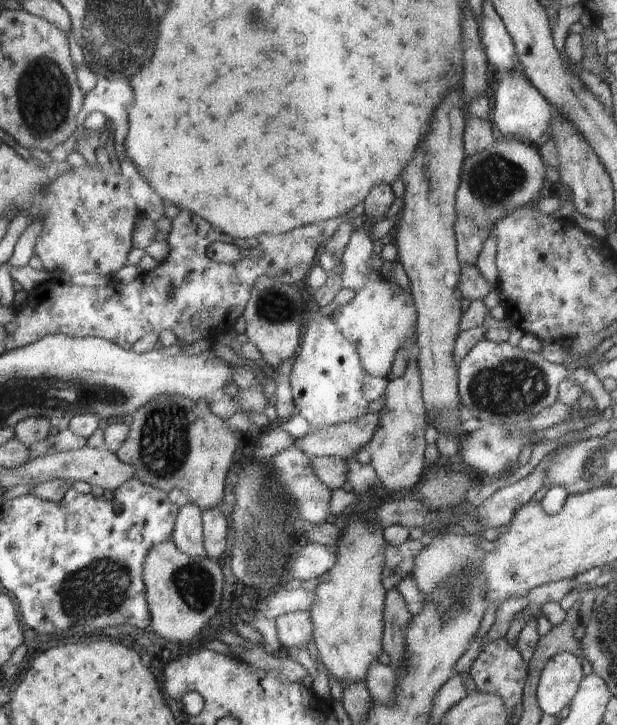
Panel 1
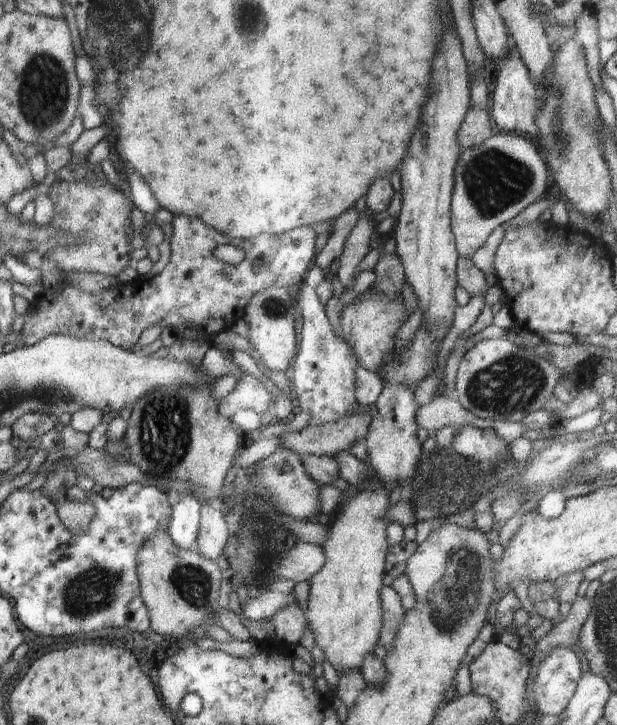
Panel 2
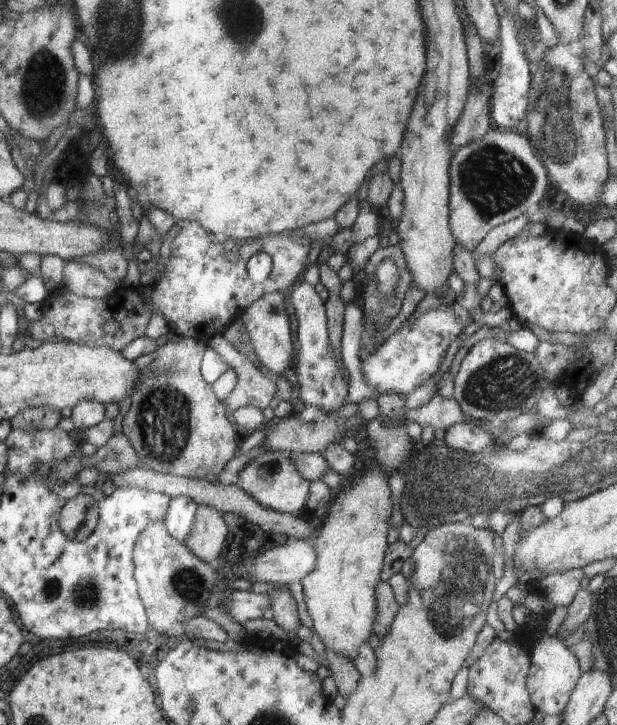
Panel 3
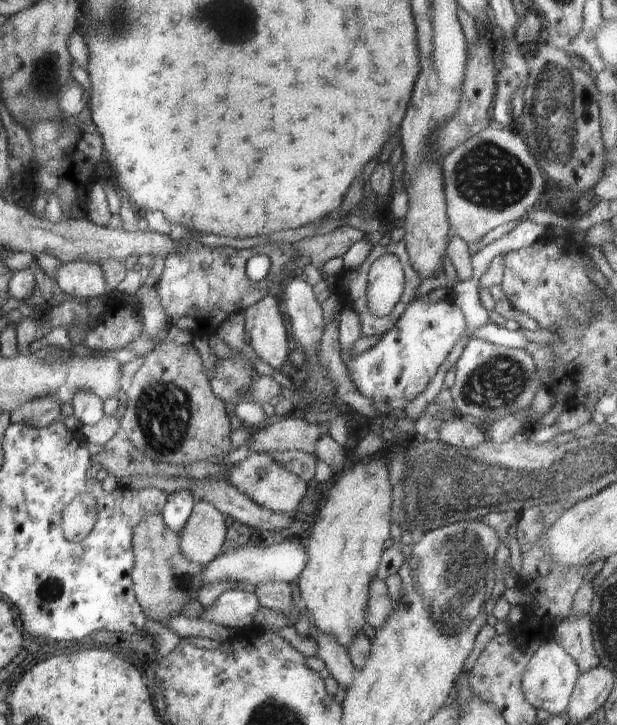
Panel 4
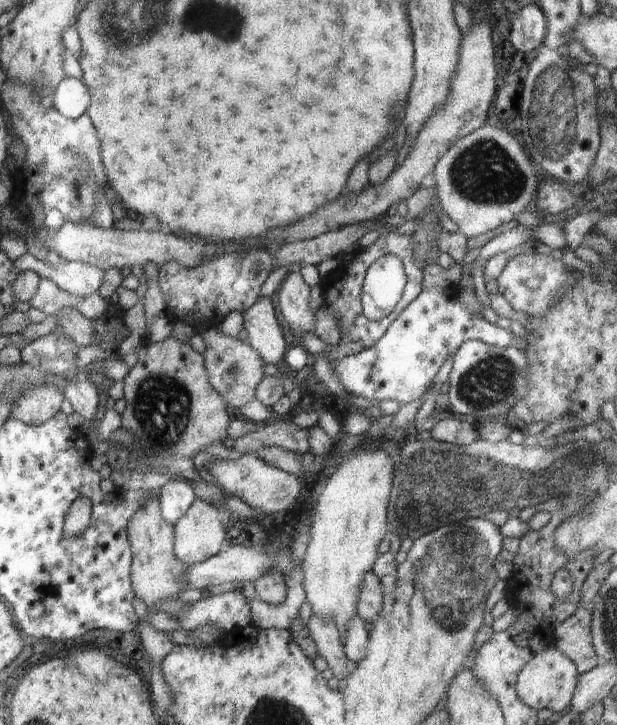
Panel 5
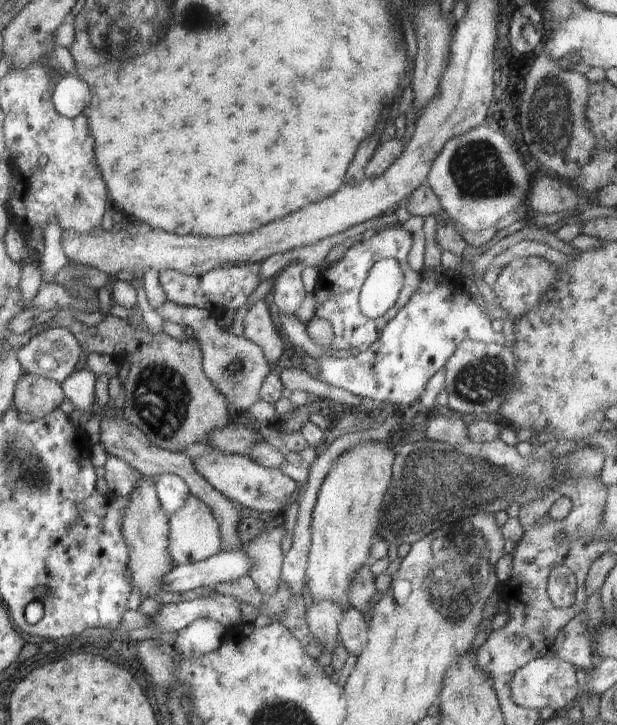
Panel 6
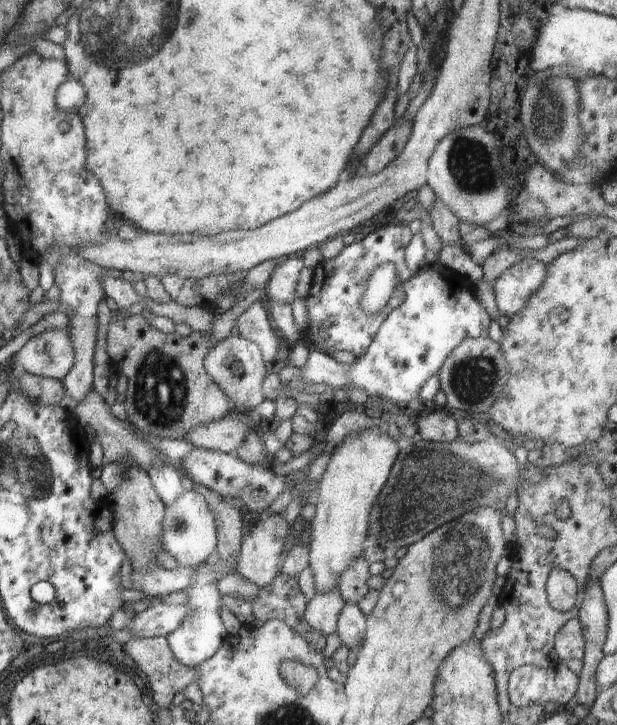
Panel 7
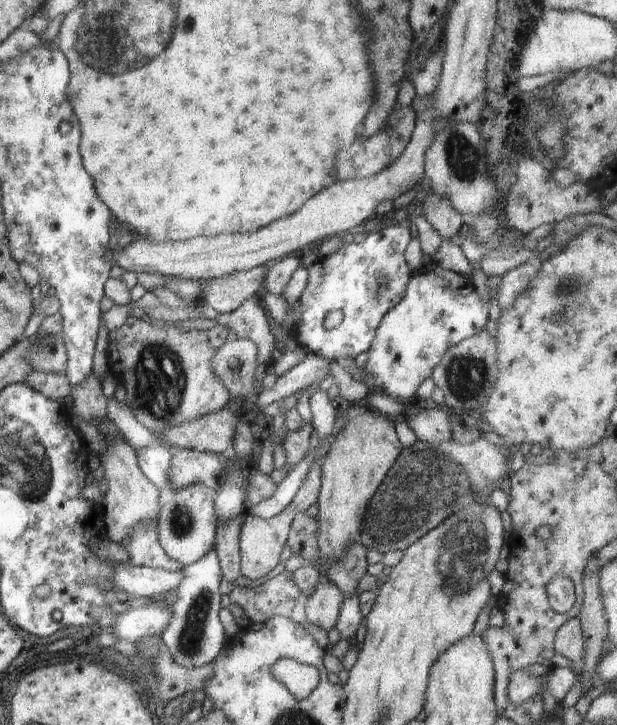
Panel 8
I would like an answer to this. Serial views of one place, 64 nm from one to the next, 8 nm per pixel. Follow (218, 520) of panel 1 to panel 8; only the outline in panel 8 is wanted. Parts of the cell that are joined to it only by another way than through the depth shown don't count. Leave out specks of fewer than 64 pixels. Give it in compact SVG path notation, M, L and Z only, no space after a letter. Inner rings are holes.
M192 484L174 492L172 500L160 508L157 538L168 558L188 567L204 558L215 548L217 515L212 498L206 496L203 485Z

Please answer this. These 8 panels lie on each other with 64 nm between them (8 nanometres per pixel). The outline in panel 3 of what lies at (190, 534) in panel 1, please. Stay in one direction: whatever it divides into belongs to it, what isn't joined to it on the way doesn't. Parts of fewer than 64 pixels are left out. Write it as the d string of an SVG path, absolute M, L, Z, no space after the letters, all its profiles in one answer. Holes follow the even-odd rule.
M180 496L170 500L168 514L164 518L164 525L168 534L174 540L178 540L180 543L186 542L186 538L188 538L188 534L192 530L197 509L198 504L192 498Z

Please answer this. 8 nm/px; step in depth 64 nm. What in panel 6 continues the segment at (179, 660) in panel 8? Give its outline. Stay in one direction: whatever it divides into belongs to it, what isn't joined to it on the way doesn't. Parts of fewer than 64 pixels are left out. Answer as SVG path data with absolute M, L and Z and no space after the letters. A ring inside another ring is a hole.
M200 616L198 620L194 620L190 626L186 626L176 634L176 642L172 648L176 648L180 658L192 660L219 648L220 640L225 639L227 631L220 622Z

